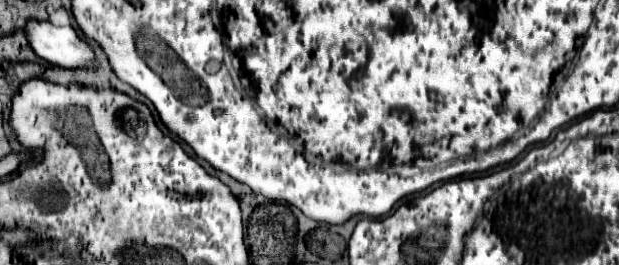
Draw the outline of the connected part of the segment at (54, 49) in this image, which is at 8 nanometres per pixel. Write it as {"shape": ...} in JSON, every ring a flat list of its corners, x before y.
{"shape":[[29,19,25,23,25,37,37,57,49,65,59,65,65,69,89,65,91,69,97,69,91,47,87,47,87,43,75,33,71,25,55,27,49,21]]}

